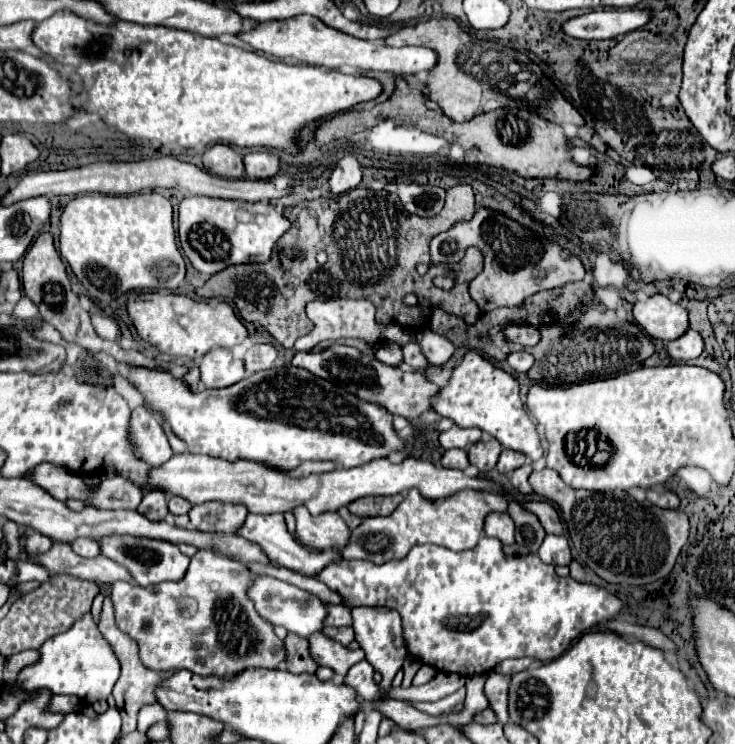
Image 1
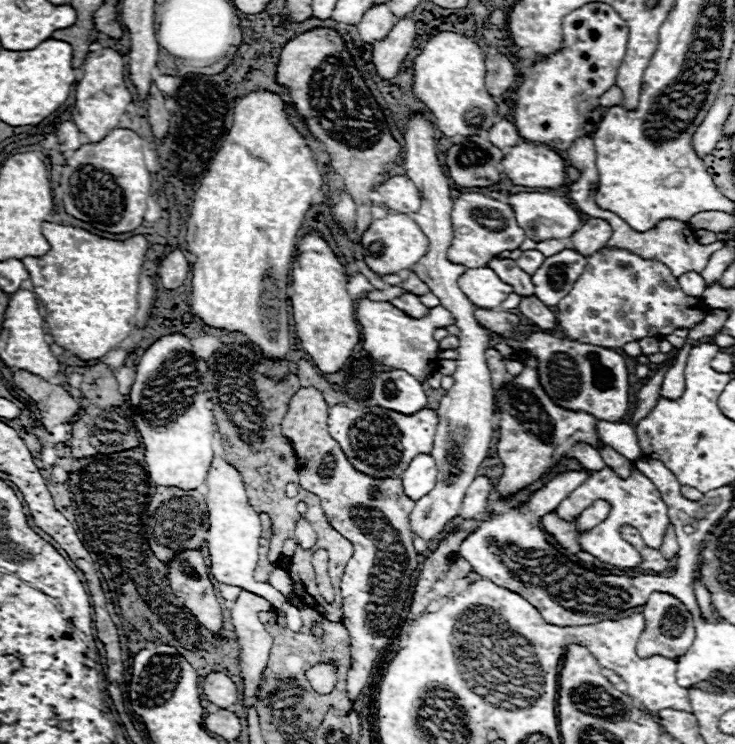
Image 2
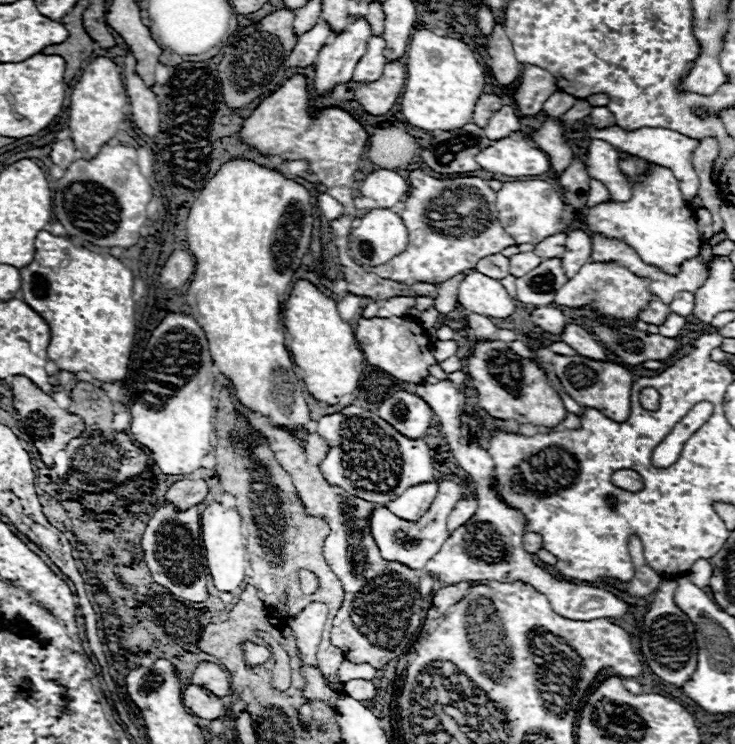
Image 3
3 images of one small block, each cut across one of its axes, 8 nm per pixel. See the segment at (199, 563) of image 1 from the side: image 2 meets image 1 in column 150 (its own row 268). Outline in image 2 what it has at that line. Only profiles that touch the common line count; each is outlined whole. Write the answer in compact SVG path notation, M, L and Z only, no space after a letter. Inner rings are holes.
M602 248L588 256L580 280L556 308L558 326L566 338L604 348L622 348L626 342L648 336L662 340L678 328L694 328L708 316L704 300L684 296L668 266L620 248Z

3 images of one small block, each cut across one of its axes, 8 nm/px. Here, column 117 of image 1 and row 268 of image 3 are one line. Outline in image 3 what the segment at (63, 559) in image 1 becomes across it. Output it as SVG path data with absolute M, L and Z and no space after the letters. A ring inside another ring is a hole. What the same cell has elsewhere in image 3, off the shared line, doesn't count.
M582 230L568 232L566 250L560 256L560 260L564 264L564 274L568 278L576 276L576 272L580 272L580 268L586 262L590 262L590 254L592 254L592 238Z

